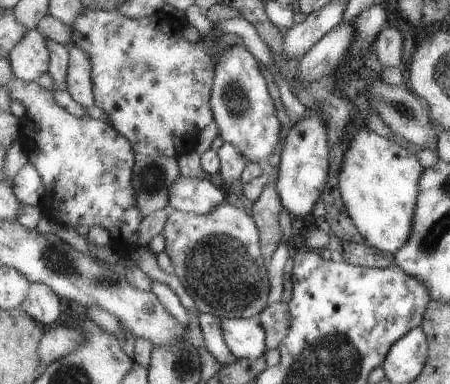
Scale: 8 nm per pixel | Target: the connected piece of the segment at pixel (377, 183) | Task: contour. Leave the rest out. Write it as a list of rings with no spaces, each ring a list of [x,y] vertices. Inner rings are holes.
[[[369,129],[357,133],[343,158],[340,188],[350,216],[368,245],[396,254],[409,242],[425,170],[419,156],[398,143]]]

